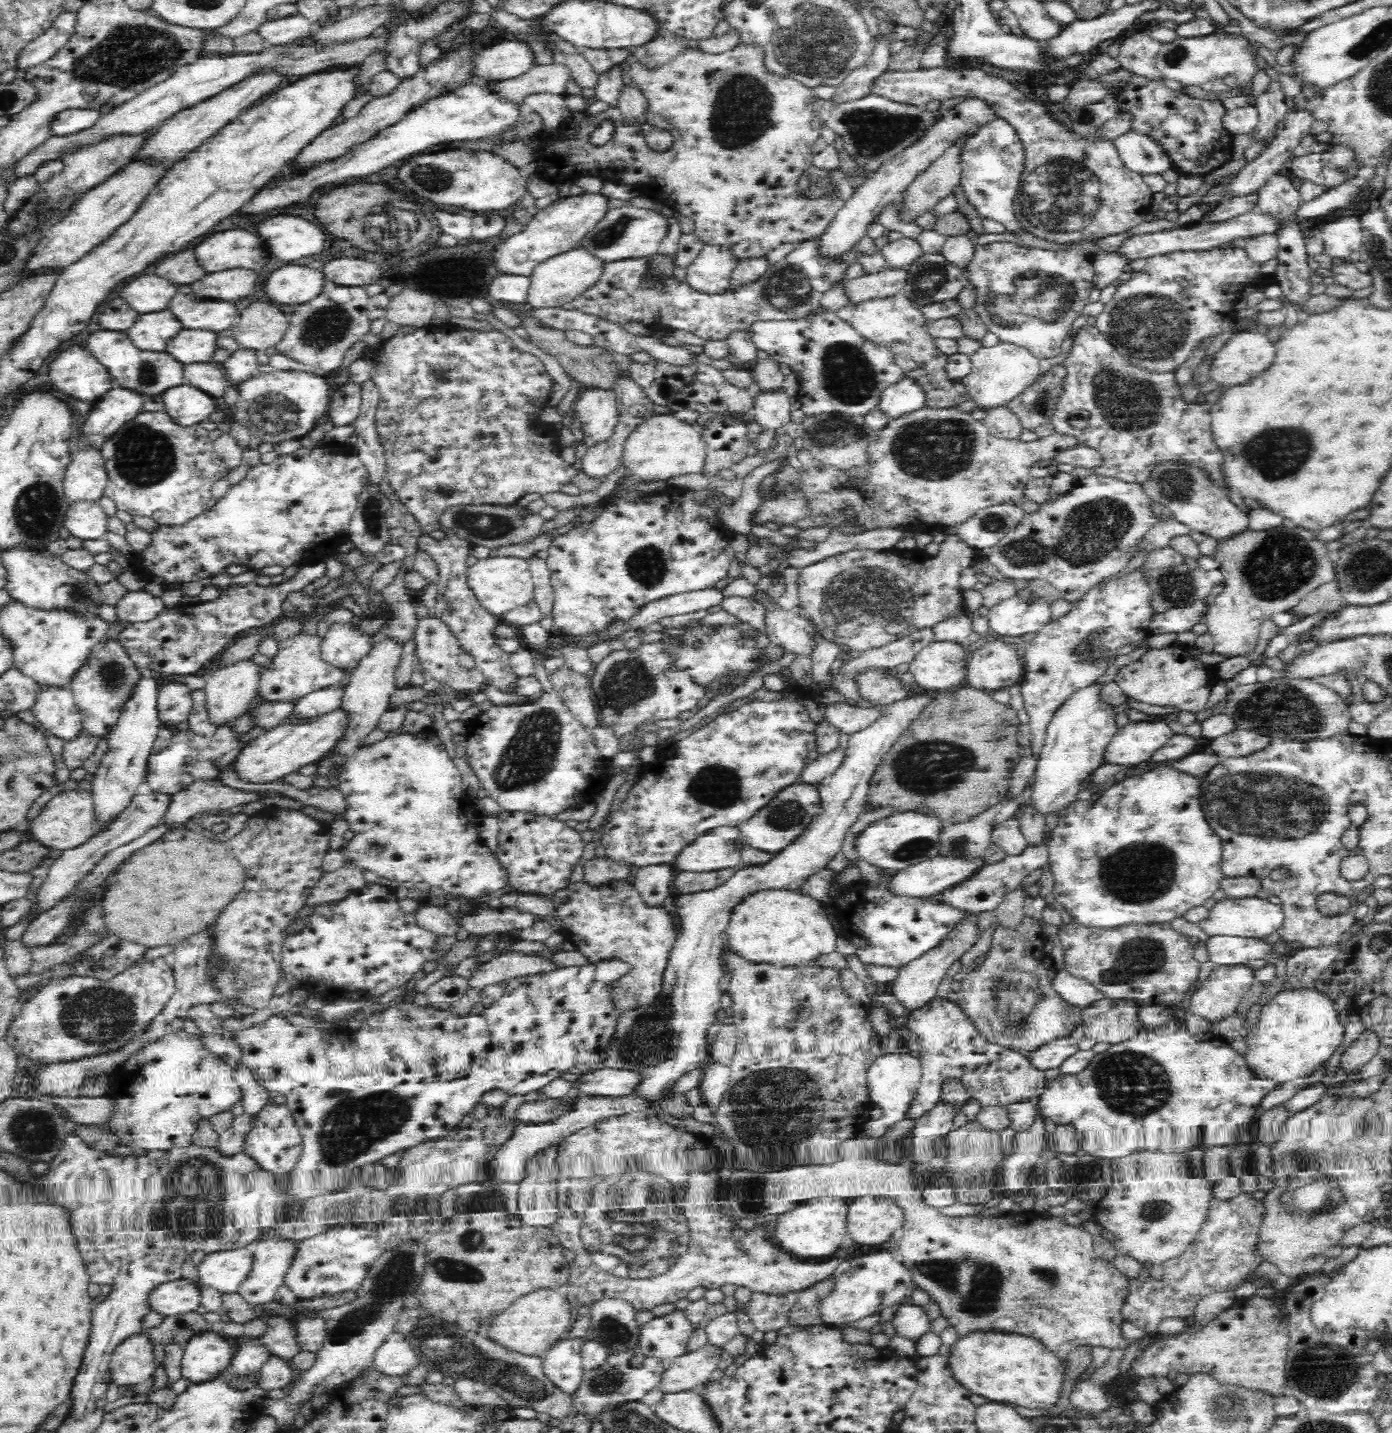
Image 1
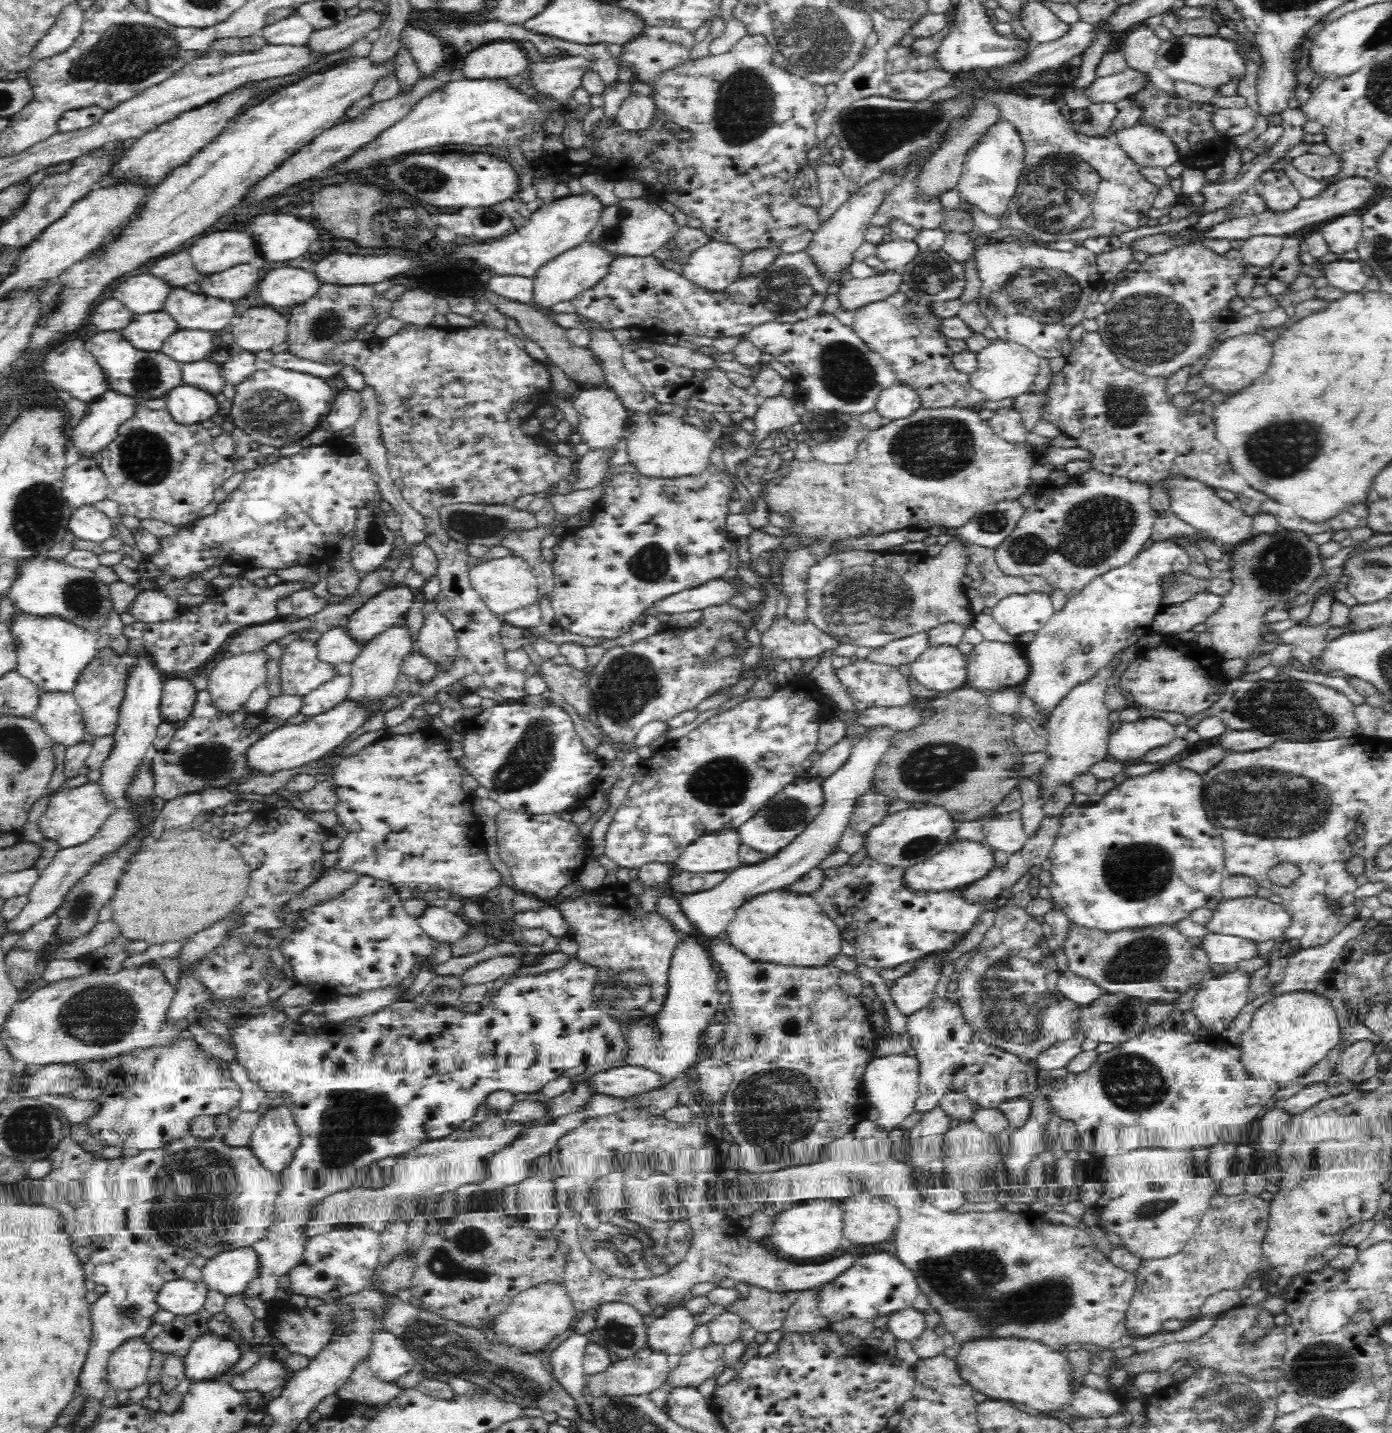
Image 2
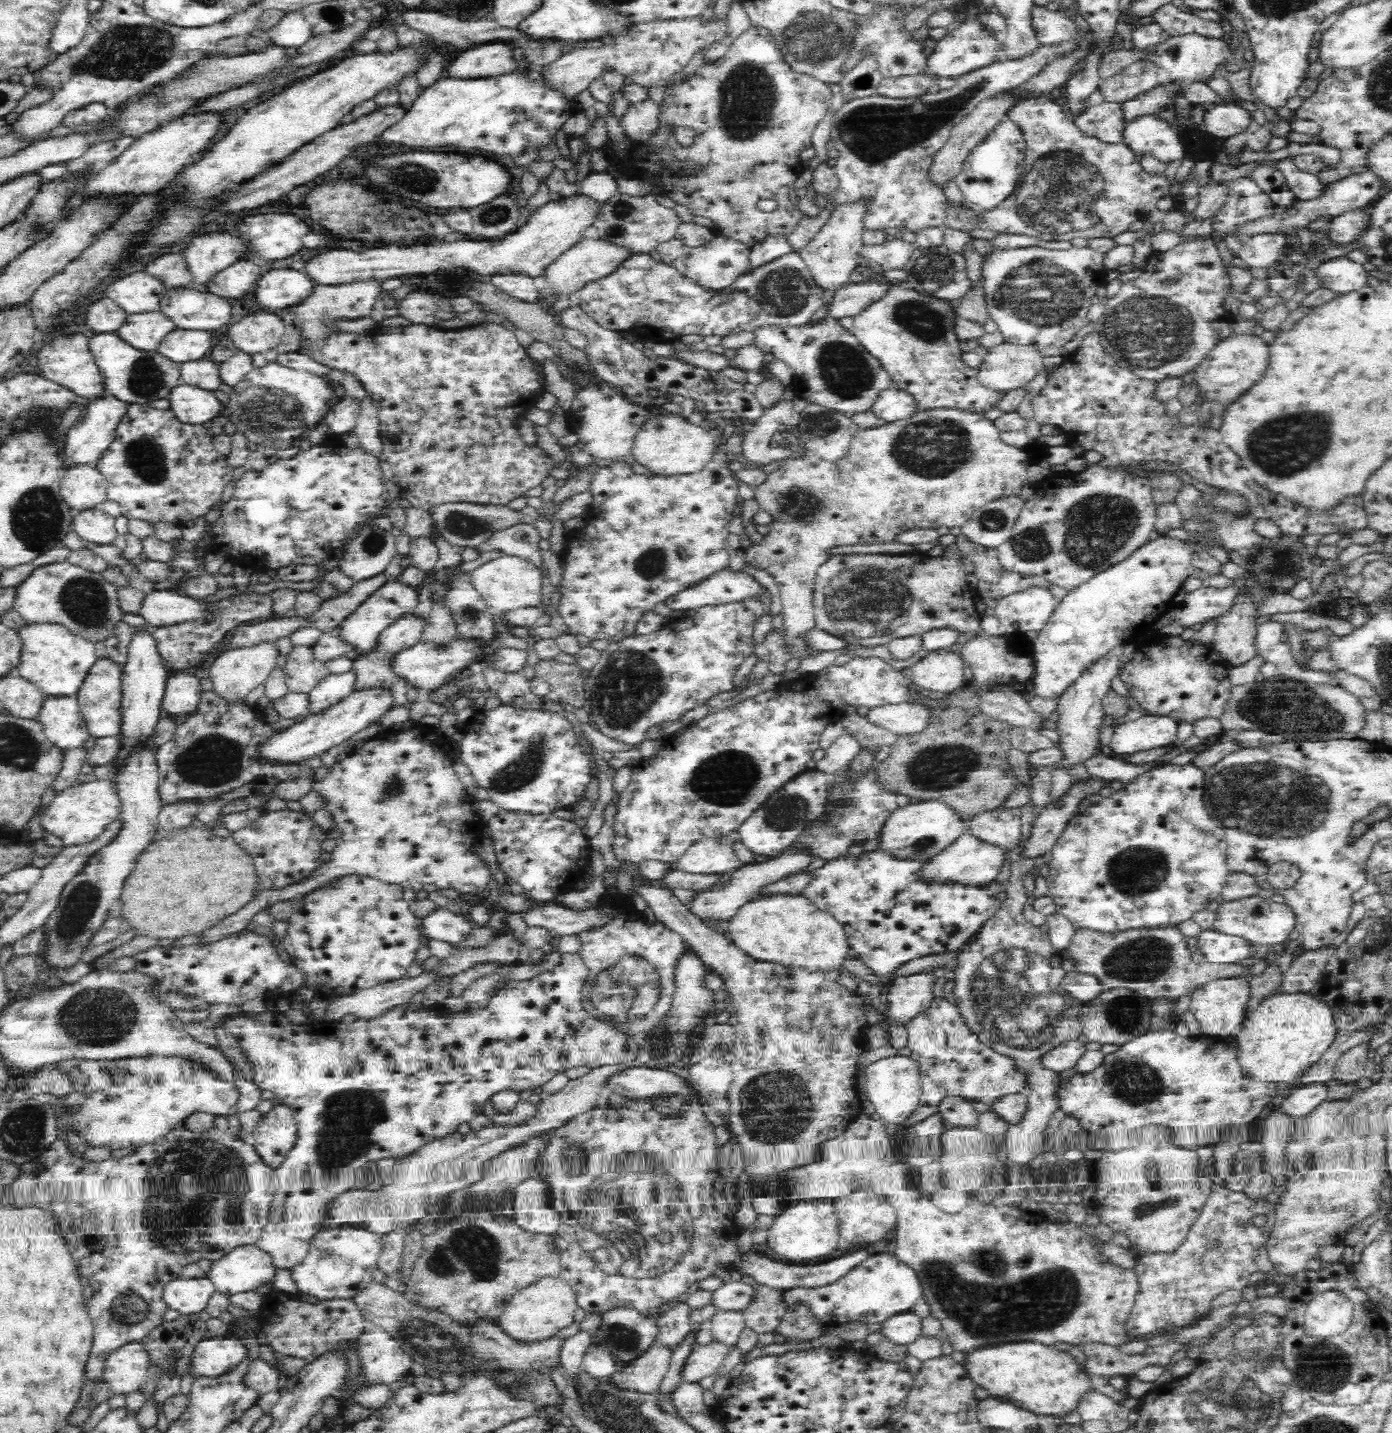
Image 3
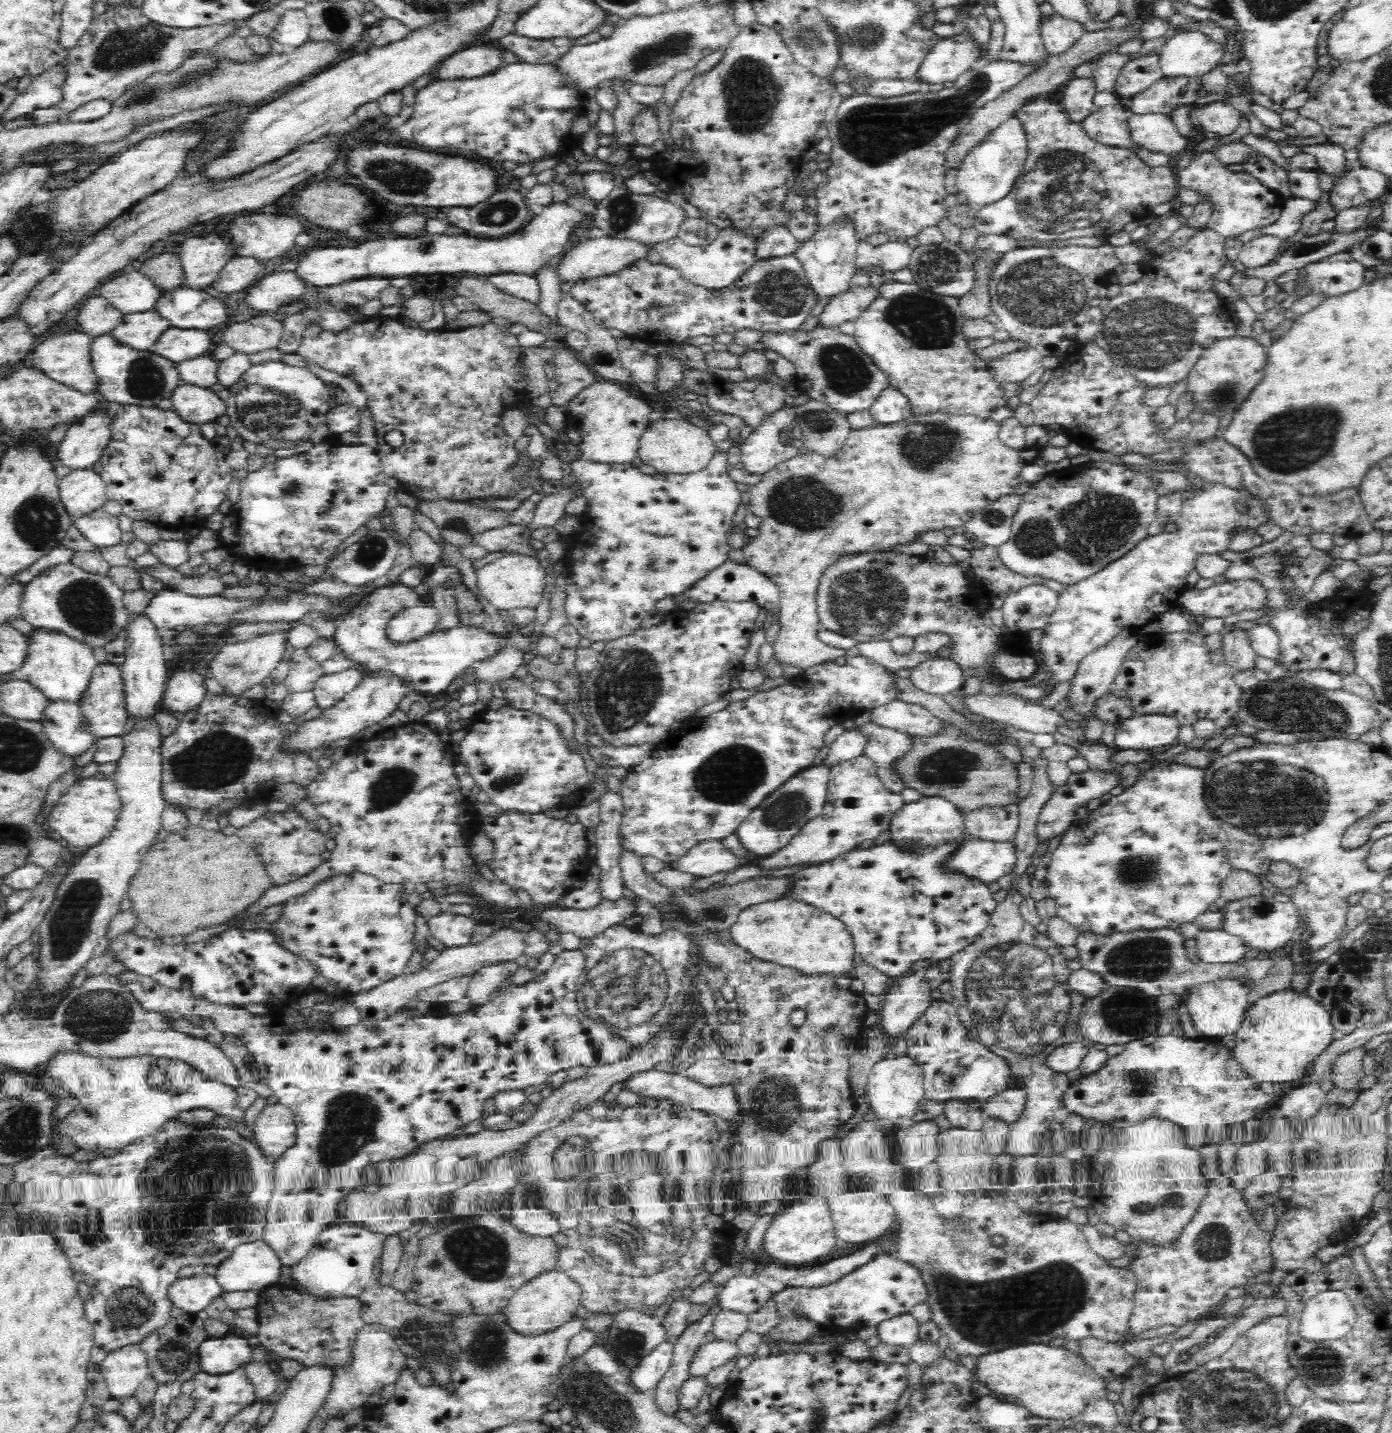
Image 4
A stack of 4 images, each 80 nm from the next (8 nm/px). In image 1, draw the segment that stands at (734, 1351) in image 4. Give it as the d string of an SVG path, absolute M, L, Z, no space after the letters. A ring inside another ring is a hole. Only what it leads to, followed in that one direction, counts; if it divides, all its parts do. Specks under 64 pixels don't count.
M706 1344L706 1346L703 1346L700 1350L687 1352L686 1354L667 1362L667 1367L664 1374L662 1374L662 1380L660 1381L658 1388L666 1394L687 1391L690 1389L695 1390L706 1384L711 1372L714 1372L714 1370L718 1368L718 1362L720 1362L720 1350L721 1347L719 1346Z

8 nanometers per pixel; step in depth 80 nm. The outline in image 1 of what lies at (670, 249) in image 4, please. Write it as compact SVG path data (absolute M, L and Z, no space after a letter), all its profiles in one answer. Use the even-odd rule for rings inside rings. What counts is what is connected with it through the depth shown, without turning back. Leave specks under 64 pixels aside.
M705 245L694 262L686 267L687 282L702 293L724 294L730 289L732 270L738 262L727 247Z

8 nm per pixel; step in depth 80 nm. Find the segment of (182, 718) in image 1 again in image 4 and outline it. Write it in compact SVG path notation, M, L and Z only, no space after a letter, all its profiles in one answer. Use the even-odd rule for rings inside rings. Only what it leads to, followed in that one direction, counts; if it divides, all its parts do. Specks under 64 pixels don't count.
M190 667L174 673L167 682L159 709L173 713L194 710L208 694L205 680Z

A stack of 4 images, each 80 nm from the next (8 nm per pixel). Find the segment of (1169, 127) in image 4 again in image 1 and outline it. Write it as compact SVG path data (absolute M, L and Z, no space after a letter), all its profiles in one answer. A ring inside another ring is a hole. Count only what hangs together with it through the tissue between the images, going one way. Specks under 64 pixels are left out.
M1130 129L1113 141L1124 165L1137 174L1161 174L1172 168L1168 151L1154 137Z

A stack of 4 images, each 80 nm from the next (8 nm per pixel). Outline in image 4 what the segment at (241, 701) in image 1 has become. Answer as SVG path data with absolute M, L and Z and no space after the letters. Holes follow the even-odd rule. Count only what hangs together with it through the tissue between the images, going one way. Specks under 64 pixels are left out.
M276 629L263 635L253 636L244 640L237 640L235 643L219 644L215 649L216 655L210 662L210 671L213 678L229 695L241 696L244 690L250 690L252 686L263 683L277 668L280 660L283 659L286 644L288 644L288 630Z

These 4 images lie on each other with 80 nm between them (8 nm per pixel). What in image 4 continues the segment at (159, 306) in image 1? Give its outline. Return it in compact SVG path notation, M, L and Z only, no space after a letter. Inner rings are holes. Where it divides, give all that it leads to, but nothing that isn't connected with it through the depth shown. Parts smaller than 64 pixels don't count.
M130 272L130 274L116 275L112 280L101 282L102 286L96 288L95 293L103 296L116 310L122 314L135 314L139 312L146 312L153 308L157 298L160 298L163 290L154 286L152 281L140 272Z

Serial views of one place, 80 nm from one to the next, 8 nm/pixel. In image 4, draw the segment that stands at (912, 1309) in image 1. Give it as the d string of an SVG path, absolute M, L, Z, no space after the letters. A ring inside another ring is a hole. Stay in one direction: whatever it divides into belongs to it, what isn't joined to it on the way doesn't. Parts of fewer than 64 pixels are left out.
M910 1313L884 1320L877 1326L877 1335L884 1344L910 1347L918 1341L919 1323Z

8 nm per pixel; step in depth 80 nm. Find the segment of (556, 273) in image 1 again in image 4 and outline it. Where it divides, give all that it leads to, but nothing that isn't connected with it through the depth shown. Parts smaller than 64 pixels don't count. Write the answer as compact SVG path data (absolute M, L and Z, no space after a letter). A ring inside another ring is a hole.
M604 236L603 238L594 238L582 242L576 249L573 249L563 259L563 264L558 267L560 273L560 282L566 282L569 286L573 285L576 279L582 277L601 277L611 275L624 270L624 268L632 267L636 262L646 259L646 256L655 250L655 246L649 246L639 240L629 240L628 238L611 238Z

